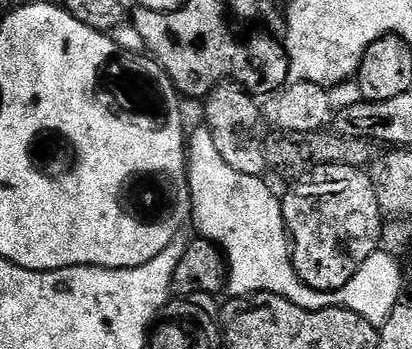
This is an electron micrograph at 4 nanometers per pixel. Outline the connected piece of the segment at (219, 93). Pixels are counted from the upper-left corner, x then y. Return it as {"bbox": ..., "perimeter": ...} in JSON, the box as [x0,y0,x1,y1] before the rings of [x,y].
{"bbox":[205,80,269,177],"perimeter":[[[237,80],[221,82],[205,100],[205,126],[211,132],[214,147],[227,164],[242,175],[260,177],[269,168],[264,123],[257,101]]]}

